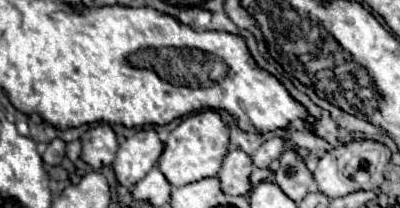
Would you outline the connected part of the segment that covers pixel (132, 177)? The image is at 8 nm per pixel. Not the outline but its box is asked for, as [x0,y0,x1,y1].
[114,130,164,184]

